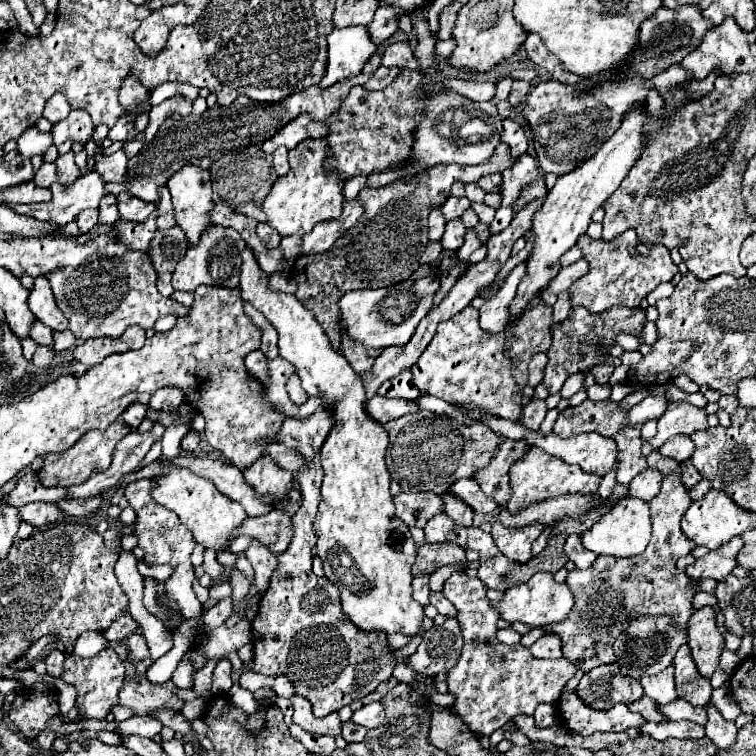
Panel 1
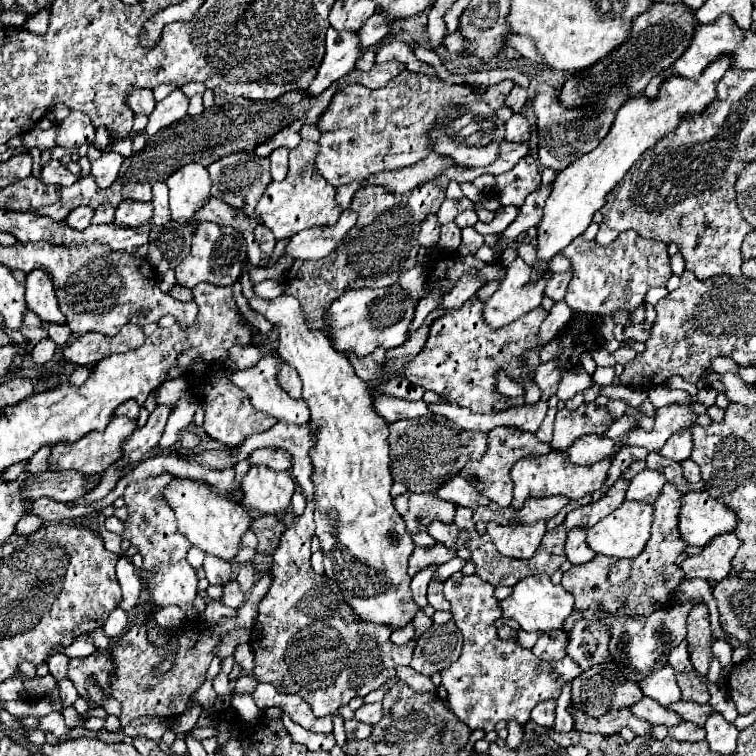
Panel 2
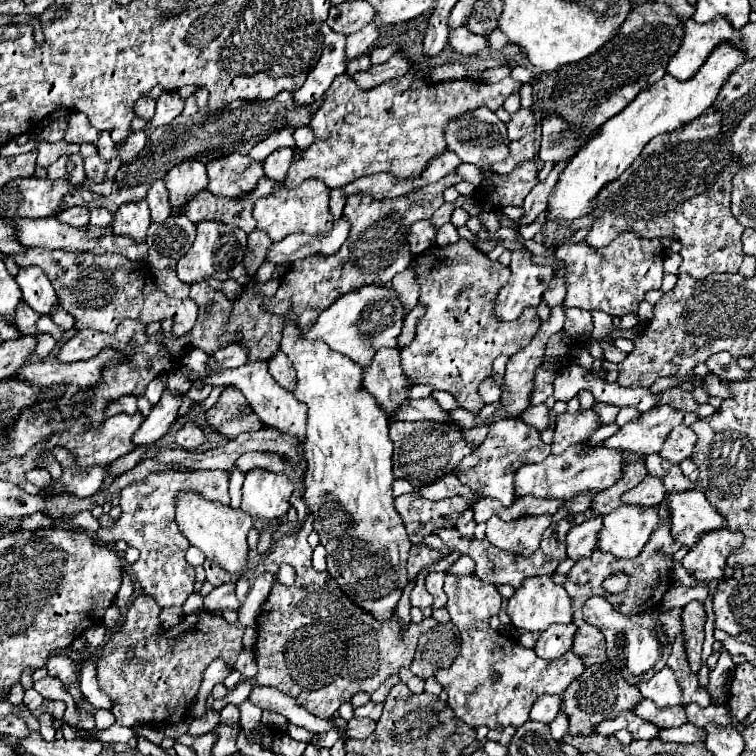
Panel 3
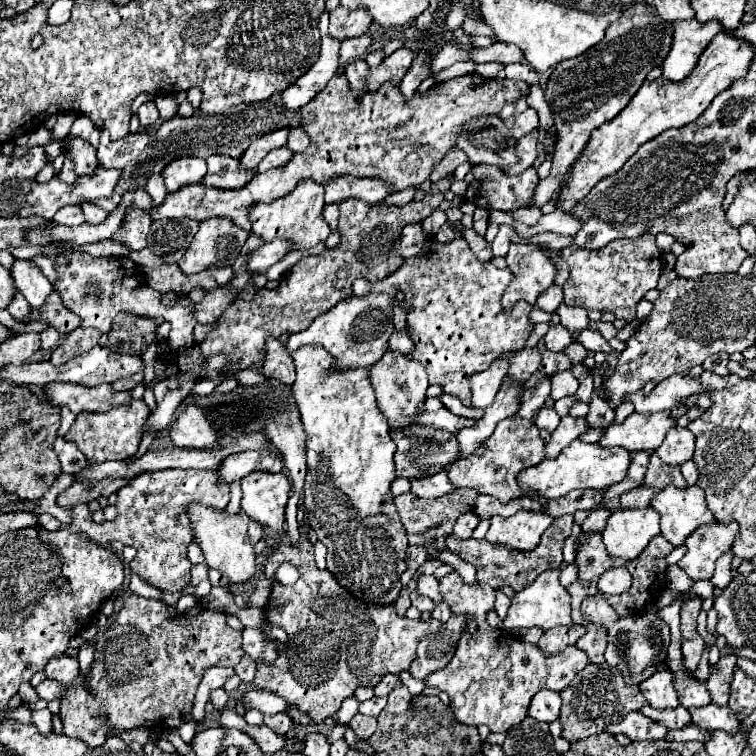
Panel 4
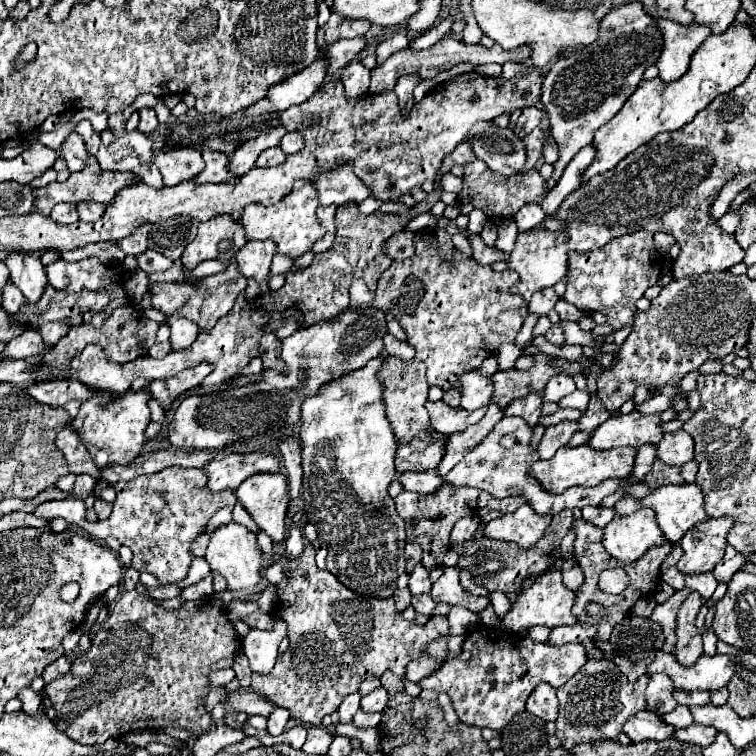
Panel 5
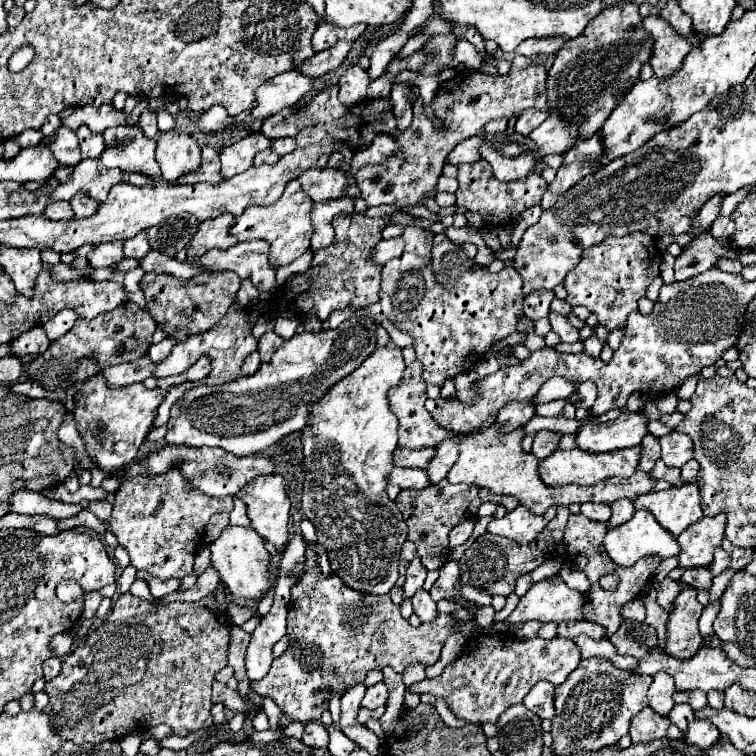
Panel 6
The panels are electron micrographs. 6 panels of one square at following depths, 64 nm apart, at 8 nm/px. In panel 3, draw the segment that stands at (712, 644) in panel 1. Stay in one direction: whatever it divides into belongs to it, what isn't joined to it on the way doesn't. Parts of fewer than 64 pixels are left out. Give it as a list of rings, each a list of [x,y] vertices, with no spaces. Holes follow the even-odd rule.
[[[690,602],[684,606],[682,624],[684,624],[684,642],[686,642],[686,654],[692,672],[700,672],[702,668],[702,644],[704,644],[704,622],[706,612],[700,602]]]

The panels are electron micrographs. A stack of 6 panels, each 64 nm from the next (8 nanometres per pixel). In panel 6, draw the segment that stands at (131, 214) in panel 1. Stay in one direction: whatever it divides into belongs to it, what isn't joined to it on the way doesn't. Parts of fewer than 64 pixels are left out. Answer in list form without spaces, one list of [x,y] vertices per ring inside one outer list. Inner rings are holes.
[[[138,232],[138,236],[130,238],[124,242],[124,256],[134,256],[134,258],[142,258],[150,252],[150,246],[148,246],[148,238],[146,238],[146,232]]]

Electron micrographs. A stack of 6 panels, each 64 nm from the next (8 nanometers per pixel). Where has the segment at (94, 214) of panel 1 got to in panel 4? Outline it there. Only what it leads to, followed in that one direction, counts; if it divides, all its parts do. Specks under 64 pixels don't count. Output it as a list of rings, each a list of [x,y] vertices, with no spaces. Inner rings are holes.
[[[76,204],[76,206],[64,206],[64,208],[60,208],[56,212],[56,216],[54,216],[54,222],[56,224],[64,224],[64,226],[80,226],[80,224],[86,222],[86,218],[84,218],[80,206]]]

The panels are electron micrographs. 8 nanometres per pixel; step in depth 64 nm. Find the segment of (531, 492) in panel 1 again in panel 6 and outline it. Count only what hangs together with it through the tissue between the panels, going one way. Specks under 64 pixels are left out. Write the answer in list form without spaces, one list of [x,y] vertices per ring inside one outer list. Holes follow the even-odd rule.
[[[642,446],[638,448],[624,448],[618,452],[604,452],[604,454],[594,454],[594,452],[582,452],[580,448],[574,450],[556,450],[552,456],[548,456],[546,460],[538,462],[538,472],[540,478],[546,486],[558,488],[558,486],[566,486],[566,484],[580,484],[580,486],[592,486],[598,484],[600,480],[612,478],[612,476],[632,476],[638,468],[638,460],[640,460],[640,452]]]

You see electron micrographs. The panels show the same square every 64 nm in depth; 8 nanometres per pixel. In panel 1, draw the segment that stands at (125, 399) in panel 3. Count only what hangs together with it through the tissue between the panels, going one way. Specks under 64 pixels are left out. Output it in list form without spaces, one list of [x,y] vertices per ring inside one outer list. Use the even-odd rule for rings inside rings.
[[[132,404],[132,406],[128,406],[128,410],[122,414],[122,420],[126,420],[128,426],[138,428],[146,416],[148,416],[148,406]]]

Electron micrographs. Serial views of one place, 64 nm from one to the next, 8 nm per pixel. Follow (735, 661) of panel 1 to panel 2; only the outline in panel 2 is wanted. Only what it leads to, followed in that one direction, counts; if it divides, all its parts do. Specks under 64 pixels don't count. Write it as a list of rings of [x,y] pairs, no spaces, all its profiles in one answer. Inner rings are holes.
[[[716,640],[714,646],[712,646],[712,652],[714,652],[714,656],[720,660],[722,668],[728,668],[728,670],[734,668],[734,662],[732,662],[732,646],[730,646],[728,642]]]

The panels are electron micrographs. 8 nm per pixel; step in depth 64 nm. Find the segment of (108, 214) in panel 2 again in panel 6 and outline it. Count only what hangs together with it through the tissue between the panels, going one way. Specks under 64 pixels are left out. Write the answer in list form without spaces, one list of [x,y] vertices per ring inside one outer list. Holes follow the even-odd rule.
[[[74,196],[70,206],[72,206],[76,218],[88,218],[88,216],[94,216],[94,212],[98,212],[98,202],[94,202],[86,196]]]

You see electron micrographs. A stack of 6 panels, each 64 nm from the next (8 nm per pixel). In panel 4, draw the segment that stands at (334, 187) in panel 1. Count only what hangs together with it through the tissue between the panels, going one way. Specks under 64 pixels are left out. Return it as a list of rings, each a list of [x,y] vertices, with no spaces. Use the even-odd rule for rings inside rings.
[[[304,180],[298,184],[290,194],[270,202],[270,204],[254,204],[250,208],[252,232],[262,236],[266,242],[274,238],[290,238],[298,250],[308,250],[318,242],[324,242],[332,232],[328,222],[322,216],[326,202],[324,202],[324,186],[312,180]]]

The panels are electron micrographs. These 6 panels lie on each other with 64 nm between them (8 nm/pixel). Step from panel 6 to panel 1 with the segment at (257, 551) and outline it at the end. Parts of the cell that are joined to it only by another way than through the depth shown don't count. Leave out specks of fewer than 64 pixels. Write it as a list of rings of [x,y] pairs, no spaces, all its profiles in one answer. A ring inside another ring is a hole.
[[[162,462],[162,472],[158,476],[154,476],[152,480],[154,480],[154,486],[152,486],[154,502],[176,512],[180,516],[182,524],[194,532],[194,538],[198,544],[202,544],[204,548],[214,548],[216,552],[230,548],[232,530],[236,526],[240,526],[242,520],[246,518],[246,512],[238,502],[234,502],[234,500],[226,498],[222,492],[218,492],[218,488],[212,484],[212,480],[196,476],[194,472],[184,470],[184,468],[168,466],[166,462]]]

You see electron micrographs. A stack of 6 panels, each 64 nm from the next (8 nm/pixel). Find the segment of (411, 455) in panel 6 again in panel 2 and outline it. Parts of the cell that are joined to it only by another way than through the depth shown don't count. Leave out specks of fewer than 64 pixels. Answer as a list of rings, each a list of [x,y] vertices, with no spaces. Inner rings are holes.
[[[422,416],[418,420],[400,420],[400,422],[390,424],[388,430],[390,430],[388,442],[390,442],[392,478],[394,478],[394,482],[406,484],[406,488],[410,492],[434,492],[434,488],[440,488],[442,484],[446,484],[446,480],[450,480],[450,476],[460,474],[462,468],[466,466],[466,462],[482,458],[482,454],[486,450],[486,432],[462,430],[458,424],[454,424],[452,420],[448,420],[444,416]]]

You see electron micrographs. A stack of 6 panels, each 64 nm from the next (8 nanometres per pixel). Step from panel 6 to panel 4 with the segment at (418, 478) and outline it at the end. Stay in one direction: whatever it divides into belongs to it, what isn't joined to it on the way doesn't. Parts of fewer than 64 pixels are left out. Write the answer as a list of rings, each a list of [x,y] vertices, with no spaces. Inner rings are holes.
[[[438,472],[434,476],[428,476],[428,478],[422,478],[422,480],[412,480],[412,492],[420,498],[428,498],[428,500],[434,500],[438,496],[444,496],[444,494],[450,494],[458,490],[454,484],[450,484],[450,478],[446,472]]]

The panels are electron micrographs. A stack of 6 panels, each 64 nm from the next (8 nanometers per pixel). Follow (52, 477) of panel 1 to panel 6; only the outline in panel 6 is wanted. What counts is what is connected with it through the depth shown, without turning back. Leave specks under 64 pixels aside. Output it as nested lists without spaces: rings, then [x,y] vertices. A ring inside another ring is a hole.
[[[100,374],[84,382],[84,386],[80,388],[80,396],[76,398],[74,420],[80,436],[84,438],[88,454],[98,468],[102,468],[104,472],[114,472],[136,460],[138,448],[150,432],[150,426],[156,418],[156,408],[162,400],[162,390],[144,390],[144,384],[130,384],[118,390],[110,390],[104,376]]]

